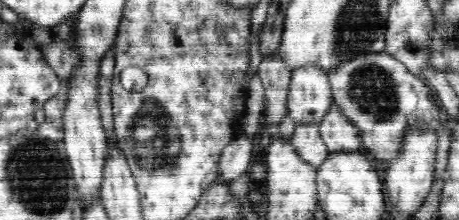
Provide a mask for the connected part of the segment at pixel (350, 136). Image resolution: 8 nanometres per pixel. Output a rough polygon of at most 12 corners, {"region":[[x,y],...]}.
{"region":[[329,107],[318,126],[331,154],[356,152],[358,130]]}

